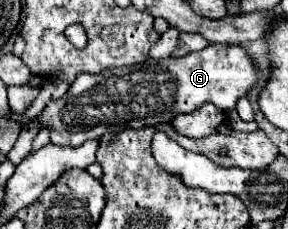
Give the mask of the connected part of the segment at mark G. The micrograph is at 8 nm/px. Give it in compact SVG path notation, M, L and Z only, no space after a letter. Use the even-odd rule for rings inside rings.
M209 44L201 52L187 54L185 58L161 58L153 62L147 58L143 64L127 68L105 68L99 74L77 74L71 88L63 98L47 102L45 110L37 116L41 128L51 130L51 144L81 146L89 138L105 136L105 126L115 128L145 128L161 122L171 122L177 114L187 114L205 102L221 110L233 110L237 100L257 84L257 72L239 46Z

